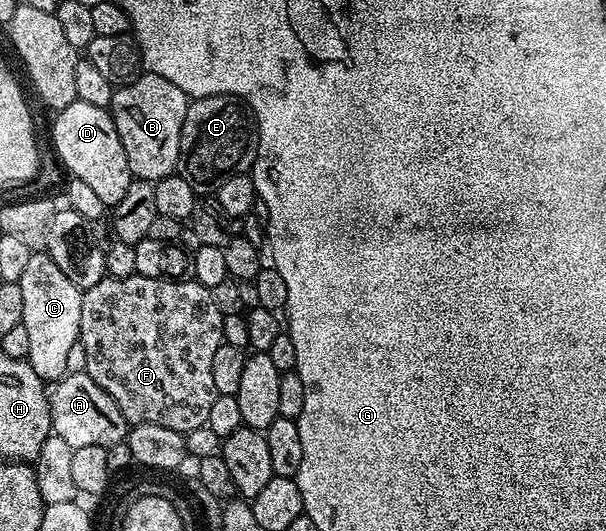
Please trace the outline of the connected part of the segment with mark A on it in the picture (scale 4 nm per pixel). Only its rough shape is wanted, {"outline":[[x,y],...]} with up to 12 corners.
{"outline":[[85,372],[49,397],[51,429],[72,450],[126,439],[113,396]]}

